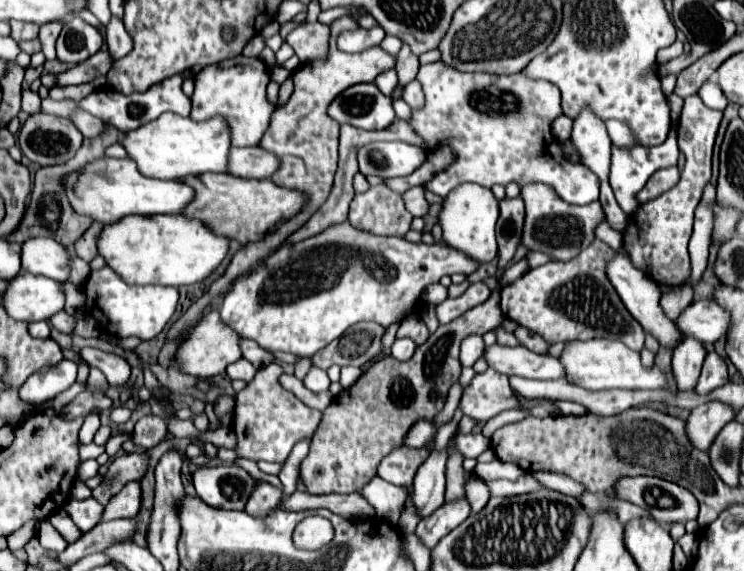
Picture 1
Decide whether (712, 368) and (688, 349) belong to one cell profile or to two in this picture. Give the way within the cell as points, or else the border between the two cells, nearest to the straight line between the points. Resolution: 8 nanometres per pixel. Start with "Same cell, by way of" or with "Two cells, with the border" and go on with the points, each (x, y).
Two cells, with the border (694, 391), (702, 372), (702, 365), (705, 361), (706, 352)

